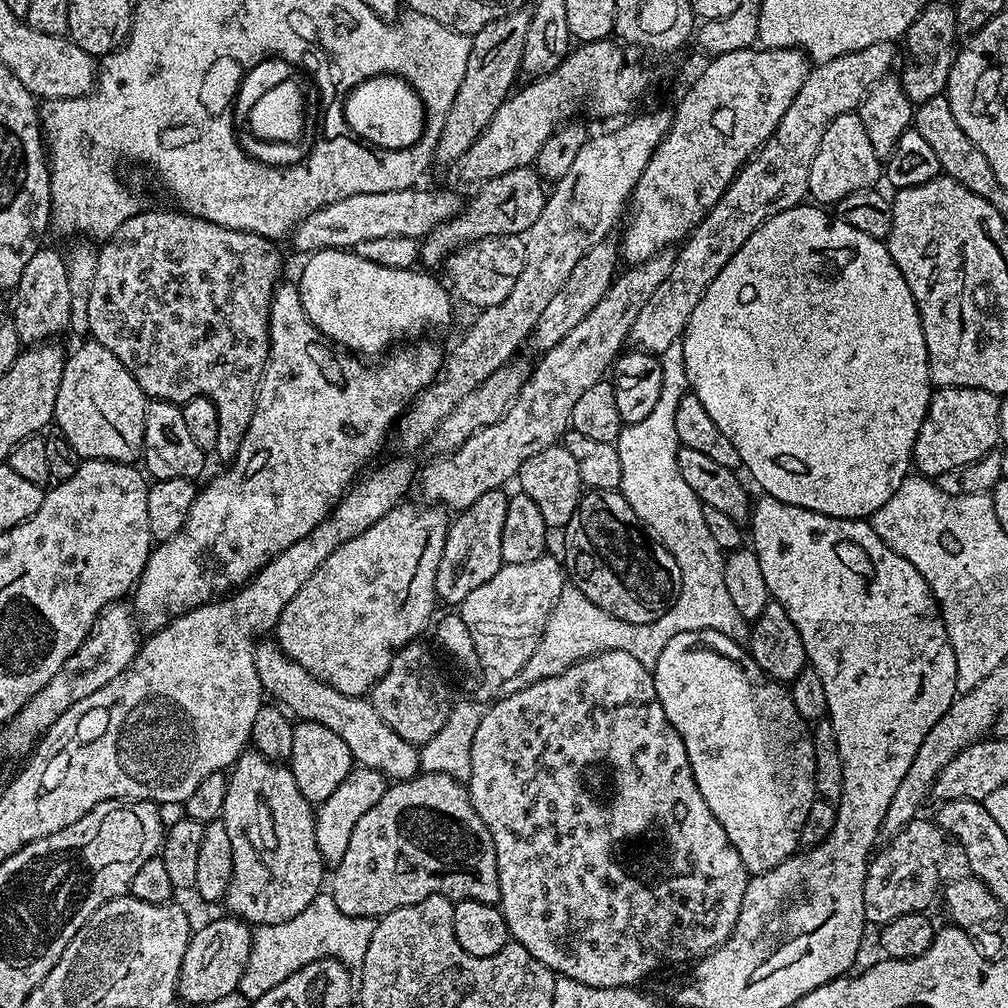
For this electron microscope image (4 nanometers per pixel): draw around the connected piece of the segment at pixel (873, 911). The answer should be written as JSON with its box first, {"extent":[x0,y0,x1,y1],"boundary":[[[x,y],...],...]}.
{"extent":[864,820,946,926],"boundary":[[[911,820],[897,836],[885,843],[888,845],[884,849],[881,847],[871,857],[864,879],[864,919],[869,925],[883,926],[894,918],[902,918],[902,914],[924,912],[927,904],[938,896],[946,833],[937,823],[928,820]]]}

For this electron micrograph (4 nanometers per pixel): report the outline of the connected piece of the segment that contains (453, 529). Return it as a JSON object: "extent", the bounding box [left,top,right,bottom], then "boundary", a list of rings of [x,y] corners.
{"extent":[436,488,510,606],"boundary":[[[504,488],[486,490],[478,502],[463,509],[460,516],[448,525],[448,537],[442,550],[442,558],[438,562],[436,575],[436,594],[452,606],[458,606],[470,594],[470,590],[478,590],[482,582],[490,582],[494,574],[498,574],[502,558],[502,525],[506,523],[506,506],[510,499]]]}

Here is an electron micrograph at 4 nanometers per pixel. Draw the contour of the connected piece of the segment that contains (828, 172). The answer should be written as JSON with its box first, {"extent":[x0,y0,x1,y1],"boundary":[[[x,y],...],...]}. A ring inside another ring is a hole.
{"extent":[808,112,882,206],"boundary":[[[844,112],[834,118],[830,126],[826,126],[822,142],[818,142],[818,154],[814,154],[810,162],[808,196],[817,205],[834,206],[839,200],[846,198],[846,194],[873,187],[879,176],[881,179],[882,160],[874,154],[874,146],[870,146],[870,138],[866,138],[866,130],[862,130],[859,115]]]}

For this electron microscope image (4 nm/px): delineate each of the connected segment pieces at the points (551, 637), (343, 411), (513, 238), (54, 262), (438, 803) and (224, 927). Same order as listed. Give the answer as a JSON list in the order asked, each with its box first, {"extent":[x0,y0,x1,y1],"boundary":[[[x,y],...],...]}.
[{"extent":[502,343,750,693],"boundary":[[[683,343],[670,346],[670,350],[659,353],[658,359],[662,366],[662,394],[658,394],[658,402],[654,406],[654,410],[650,410],[650,415],[642,418],[642,422],[634,422],[621,427],[620,437],[616,439],[615,446],[618,450],[618,458],[622,462],[622,485],[630,486],[630,484],[640,483],[636,488],[636,496],[634,495],[636,515],[641,518],[652,516],[653,529],[651,528],[651,531],[653,533],[660,532],[656,533],[660,543],[672,555],[674,562],[678,562],[680,596],[672,603],[670,610],[666,610],[666,614],[662,614],[649,624],[622,622],[615,620],[613,616],[604,616],[599,618],[600,620],[588,620],[590,605],[587,598],[582,594],[582,590],[576,588],[575,584],[565,583],[564,589],[561,590],[554,602],[550,618],[542,630],[542,638],[538,642],[538,646],[534,646],[534,654],[530,654],[530,662],[526,662],[526,666],[522,666],[522,670],[518,670],[518,674],[514,678],[503,681],[502,688],[505,693],[516,692],[519,688],[525,688],[527,684],[562,674],[571,664],[578,660],[584,660],[588,656],[595,656],[597,652],[622,650],[626,654],[638,658],[638,662],[642,662],[651,670],[658,662],[658,654],[662,654],[662,650],[666,650],[666,642],[670,642],[670,638],[674,638],[674,634],[709,628],[726,634],[726,638],[741,642],[747,641],[750,635],[749,621],[744,620],[742,615],[738,614],[733,601],[730,600],[729,591],[726,590],[723,577],[725,553],[720,551],[718,542],[714,542],[714,538],[710,536],[706,518],[702,518],[704,505],[700,503],[694,490],[690,490],[690,486],[686,486],[686,478],[682,478],[682,474],[678,470],[678,458],[676,457],[678,441],[674,430],[674,410],[678,410],[678,402],[682,402],[682,398],[689,391]]]},{"extent":[130,283,441,633],"boundary":[[[277,283],[272,293],[272,301],[268,307],[268,361],[264,367],[264,377],[260,379],[260,387],[256,393],[256,409],[250,418],[250,426],[242,438],[242,446],[238,450],[238,454],[225,467],[228,469],[221,476],[214,477],[205,488],[201,487],[197,491],[194,498],[194,506],[190,508],[190,514],[186,518],[182,530],[178,530],[178,534],[174,538],[157,543],[153,547],[152,552],[148,555],[144,573],[140,575],[140,581],[136,583],[130,604],[134,609],[134,615],[139,627],[143,631],[145,628],[145,633],[158,632],[160,629],[165,628],[167,624],[171,624],[177,616],[191,612],[194,608],[200,608],[204,604],[209,603],[213,598],[243,585],[251,580],[260,569],[265,568],[275,556],[282,554],[290,546],[294,546],[294,542],[298,542],[301,536],[310,534],[310,530],[314,530],[314,526],[318,526],[330,515],[329,509],[333,507],[334,502],[338,502],[345,492],[348,491],[350,487],[348,476],[354,475],[356,468],[362,467],[364,460],[370,459],[383,446],[384,440],[380,436],[386,435],[387,432],[389,435],[393,431],[393,421],[397,419],[398,414],[403,413],[406,406],[410,405],[420,395],[421,391],[441,374],[441,365],[438,362],[436,364],[436,355],[440,352],[439,346],[436,344],[420,344],[424,342],[412,342],[404,346],[409,346],[409,348],[401,347],[399,350],[396,350],[401,350],[401,352],[393,351],[387,357],[389,360],[385,364],[378,365],[377,368],[363,368],[360,365],[363,363],[359,359],[352,358],[349,364],[341,366],[340,376],[336,372],[324,372],[323,366],[316,364],[316,356],[323,354],[325,341],[321,339],[319,330],[308,319],[306,310],[302,306],[299,287],[295,283],[284,283]]]},{"extent":[444,235,527,310],"boundary":[[[500,235],[479,239],[478,242],[453,252],[445,260],[444,270],[447,270],[450,276],[453,284],[451,287],[457,292],[455,295],[476,310],[500,305],[506,294],[514,288],[518,275],[522,272],[526,244],[527,241],[521,235]]]},{"extent":[10,246,71,346],"boundary":[[[42,246],[27,262],[14,289],[16,302],[10,316],[11,323],[16,325],[20,335],[21,345],[35,346],[51,341],[63,328],[69,327],[71,298],[67,272],[67,259],[48,246]]]},{"extent":[330,772,500,918],"boundary":[[[420,772],[410,780],[389,786],[378,803],[358,818],[358,826],[350,834],[350,846],[346,846],[346,854],[342,854],[342,862],[334,865],[333,872],[336,873],[330,876],[330,893],[338,910],[346,915],[379,918],[431,896],[444,896],[453,902],[477,900],[495,905],[500,902],[498,862],[490,830],[478,818],[467,787],[437,772]]]},{"extent":[176,914,253,1004],"boundary":[[[224,914],[221,920],[212,920],[188,937],[186,954],[182,958],[182,970],[178,974],[176,987],[179,999],[188,1004],[216,1004],[235,993],[240,987],[242,970],[252,949],[253,929],[245,921]]]}]

